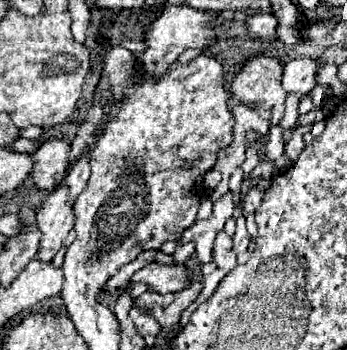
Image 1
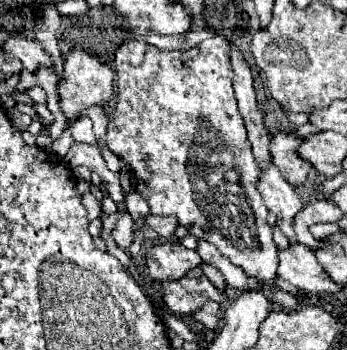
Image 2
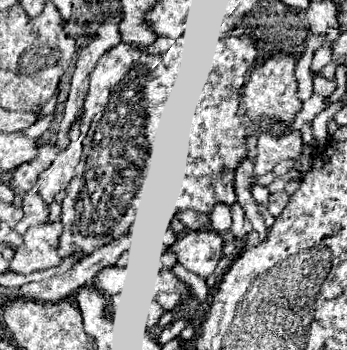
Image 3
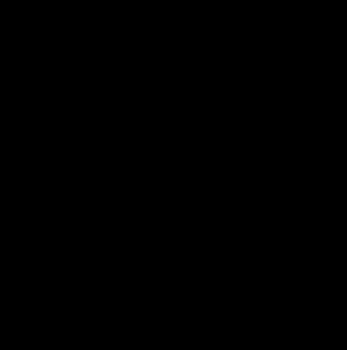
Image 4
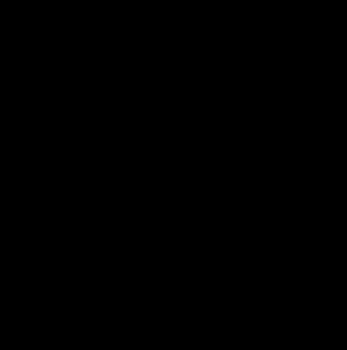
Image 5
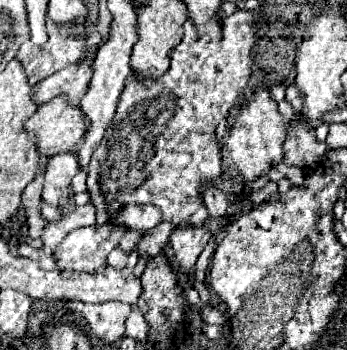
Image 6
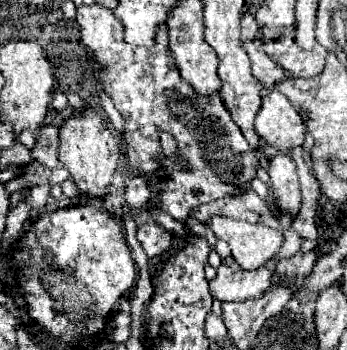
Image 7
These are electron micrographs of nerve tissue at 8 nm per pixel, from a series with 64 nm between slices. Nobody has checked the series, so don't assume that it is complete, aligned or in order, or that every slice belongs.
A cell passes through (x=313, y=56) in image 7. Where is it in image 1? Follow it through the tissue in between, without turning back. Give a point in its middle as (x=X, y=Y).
(x=34, y=70)

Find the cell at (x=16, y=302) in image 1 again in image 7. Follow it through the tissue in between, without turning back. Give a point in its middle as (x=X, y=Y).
(x=252, y=246)

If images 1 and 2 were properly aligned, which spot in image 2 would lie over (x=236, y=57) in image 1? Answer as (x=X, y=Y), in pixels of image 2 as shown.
(x=107, y=45)

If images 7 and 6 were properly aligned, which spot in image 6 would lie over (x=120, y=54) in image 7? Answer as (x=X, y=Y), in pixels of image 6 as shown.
(x=226, y=54)

